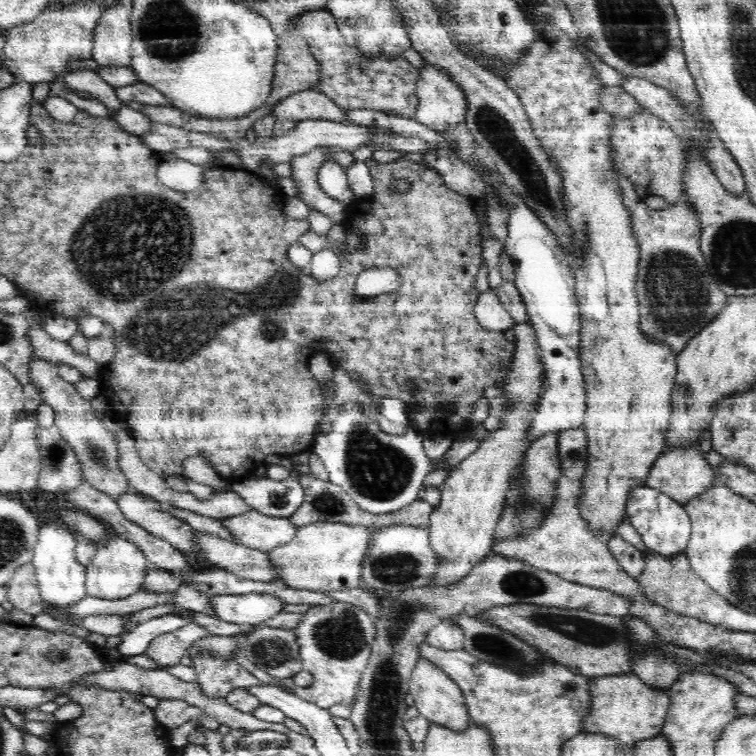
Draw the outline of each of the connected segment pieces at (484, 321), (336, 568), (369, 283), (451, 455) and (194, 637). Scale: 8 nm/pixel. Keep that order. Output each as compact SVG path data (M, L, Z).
M492 289L479 294L474 316L485 329L493 331L512 329L516 324L510 313L502 307L502 303Z
M313 522L298 528L290 542L280 544L267 553L270 555L270 561L274 563L274 568L278 569L278 578L282 586L311 591L357 588L362 576L362 562L370 550L370 534L372 532L374 532L374 528L368 526L338 522Z
M365 268L358 273L355 288L360 297L370 298L396 292L399 284L396 271L390 269L383 274L377 269Z
M350 401L341 406L330 432L315 438L312 452L324 463L329 481L339 486L362 510L372 514L393 513L419 499L424 478L438 463L444 461L450 472L482 444L477 439L454 441L440 460L434 460L424 453L423 439L412 428L402 436L387 434L368 417L360 403Z
M196 622L160 634L153 639L145 654L157 665L164 668L180 664L188 650L202 638L212 636L210 631Z

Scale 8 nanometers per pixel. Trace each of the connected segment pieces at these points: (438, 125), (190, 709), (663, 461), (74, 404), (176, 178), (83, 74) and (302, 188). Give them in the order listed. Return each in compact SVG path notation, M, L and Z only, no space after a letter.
M424 64L419 70L420 74L417 82L418 104L413 119L426 125L428 129L435 133L442 133L450 127L465 122L467 102L464 91L457 85L457 82L454 82L449 74L440 70L437 66Z
M162 699L154 709L159 726L176 729L190 719L198 718L199 725L208 730L217 730L221 725L216 719L208 717L204 711L178 699Z
M674 447L669 453L654 461L647 476L646 485L674 498L680 504L701 495L715 483L712 467L702 454L693 452L688 447Z
M32 354L32 362L28 364L28 367L30 367L32 383L36 383L40 388L43 402L54 409L54 424L60 429L62 437L78 457L78 462L83 470L83 480L114 500L126 493L129 482L118 466L118 442L105 420L99 419L94 413L91 401L83 399L78 394L75 385L64 380L58 374L57 365L40 360L35 354Z
M158 151L158 180L177 192L196 191L204 182L204 168L177 158L172 151Z
M80 69L70 71L62 77L64 87L73 93L79 90L89 92L94 99L100 100L108 109L122 108L122 101L116 95L116 89L106 82L97 72Z
M316 146L303 156L291 160L292 175L302 200L309 208L316 209L330 217L334 224L342 224L346 217L347 204L328 196L320 187L318 172L320 166L328 160L334 146Z

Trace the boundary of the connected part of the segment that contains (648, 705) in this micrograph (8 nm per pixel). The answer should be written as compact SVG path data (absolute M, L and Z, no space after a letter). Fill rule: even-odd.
M632 672L591 679L590 700L592 710L582 722L584 732L614 737L614 741L618 741L628 755L632 754L635 742L645 741L662 733L671 704L668 692L646 685Z

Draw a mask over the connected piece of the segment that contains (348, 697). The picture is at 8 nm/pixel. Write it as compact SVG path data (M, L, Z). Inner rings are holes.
M330 601L325 605L312 606L302 614L302 622L298 622L294 632L298 636L303 670L314 676L314 683L302 688L290 679L285 691L322 709L330 709L335 705L351 708L359 698L359 684L369 664L376 636L375 618L354 604Z

